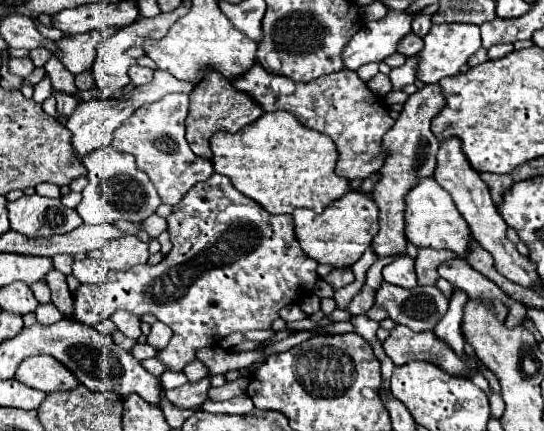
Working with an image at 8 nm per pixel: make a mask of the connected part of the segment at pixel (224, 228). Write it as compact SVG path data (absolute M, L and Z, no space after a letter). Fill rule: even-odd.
M218 173L206 183L192 187L192 191L174 205L174 213L168 217L168 231L174 247L158 265L136 265L128 271L112 271L100 285L82 283L74 295L74 319L84 325L96 327L100 321L110 319L116 309L126 309L138 317L152 313L158 321L166 323L174 335L168 347L156 353L156 359L166 365L166 371L180 373L196 359L198 349L216 347L234 331L270 329L272 321L278 319L280 309L308 297L320 279L316 273L318 263L304 255L296 241L292 217L270 215L256 201L236 191L228 177Z

